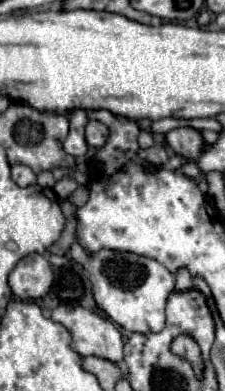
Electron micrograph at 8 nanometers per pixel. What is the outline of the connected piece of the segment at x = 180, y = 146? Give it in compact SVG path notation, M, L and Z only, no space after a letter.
M177 127L177 129L169 131L165 135L165 139L167 139L167 145L177 155L189 159L191 163L195 163L203 155L203 151L207 149L207 143L205 143L201 131L197 131L193 127Z

